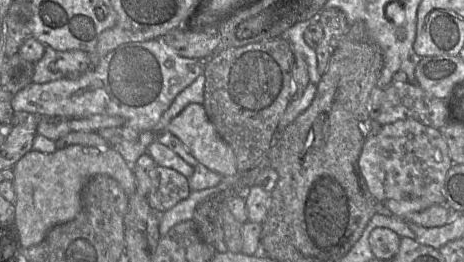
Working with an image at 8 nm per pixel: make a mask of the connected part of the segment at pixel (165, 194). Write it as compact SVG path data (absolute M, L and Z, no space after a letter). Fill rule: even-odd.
M156 165L150 178L146 199L154 211L165 212L189 196L188 179L174 169Z

